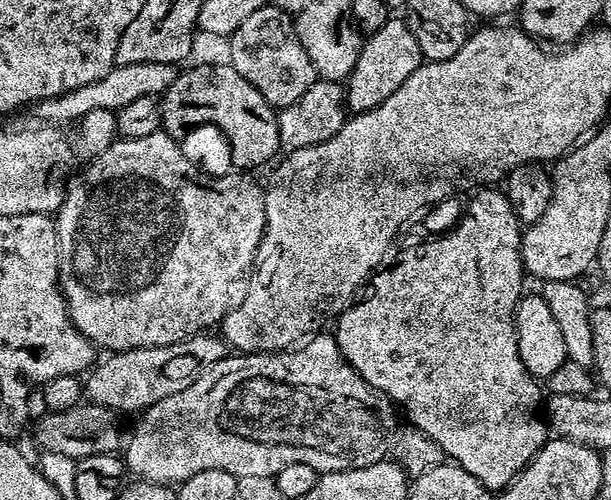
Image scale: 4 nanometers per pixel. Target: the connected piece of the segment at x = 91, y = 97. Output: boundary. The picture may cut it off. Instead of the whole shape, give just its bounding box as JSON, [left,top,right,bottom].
[37,63,177,123]

